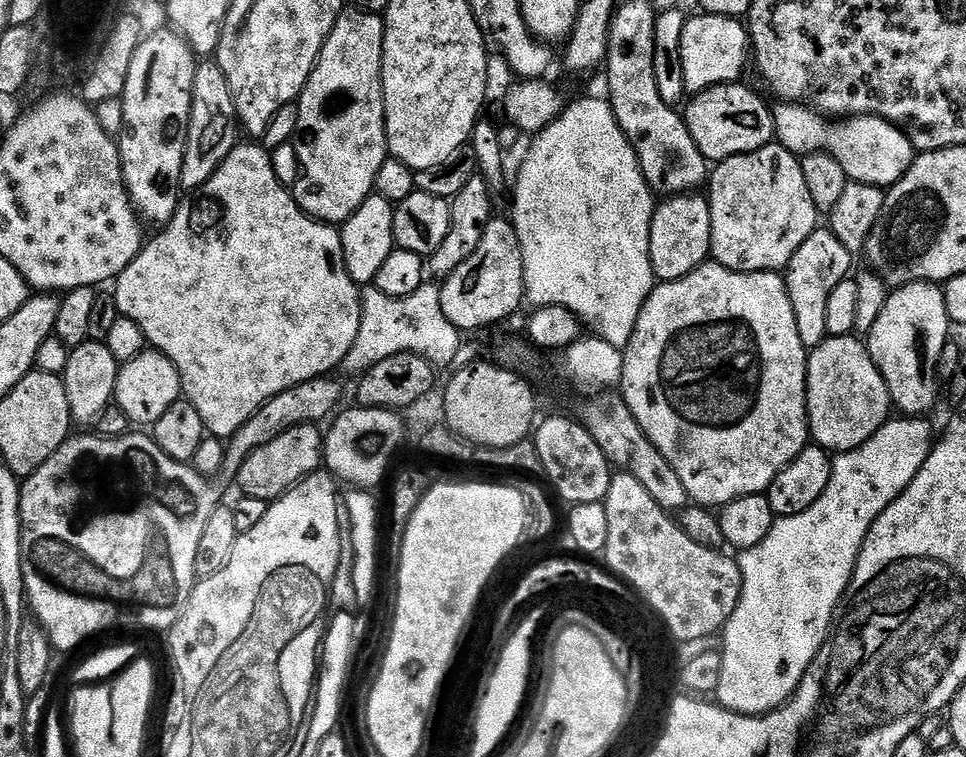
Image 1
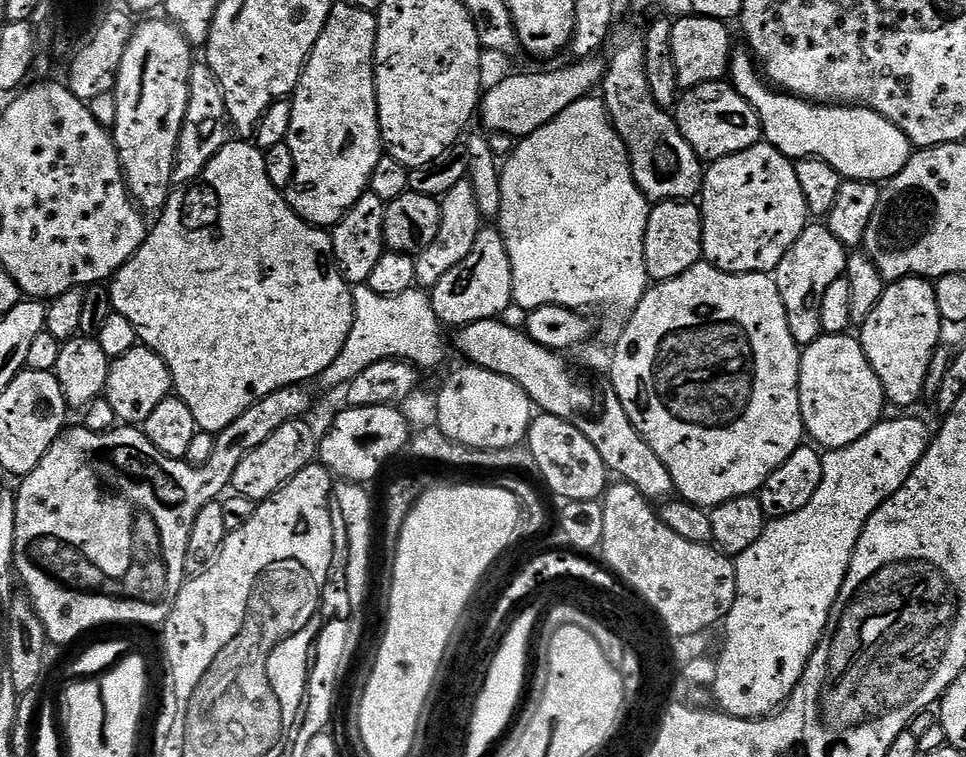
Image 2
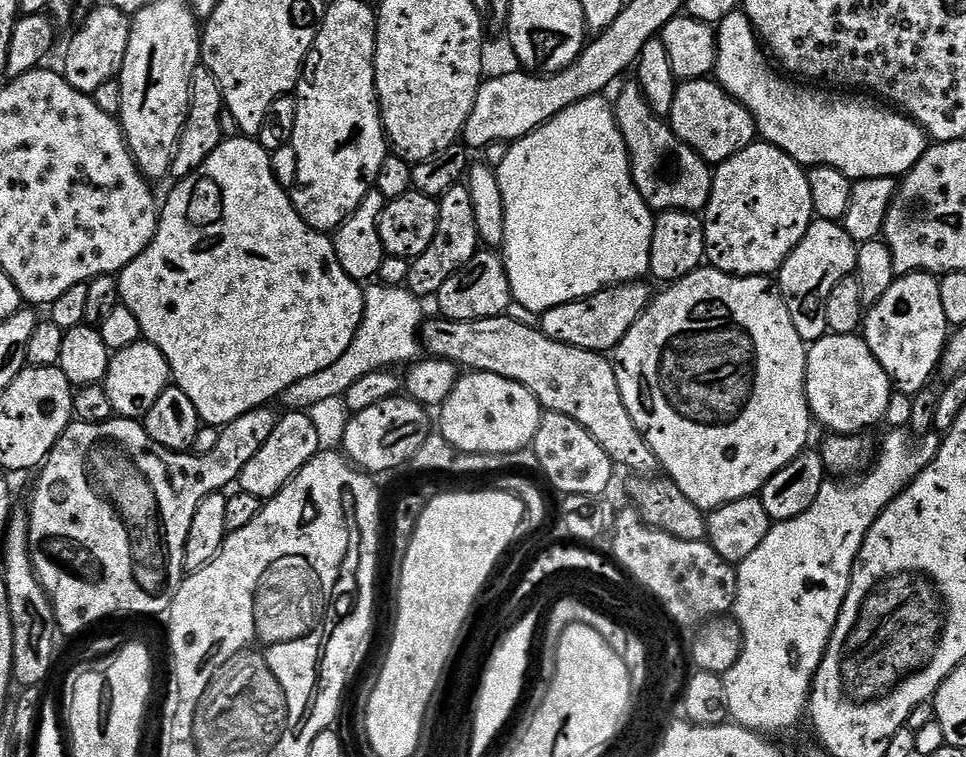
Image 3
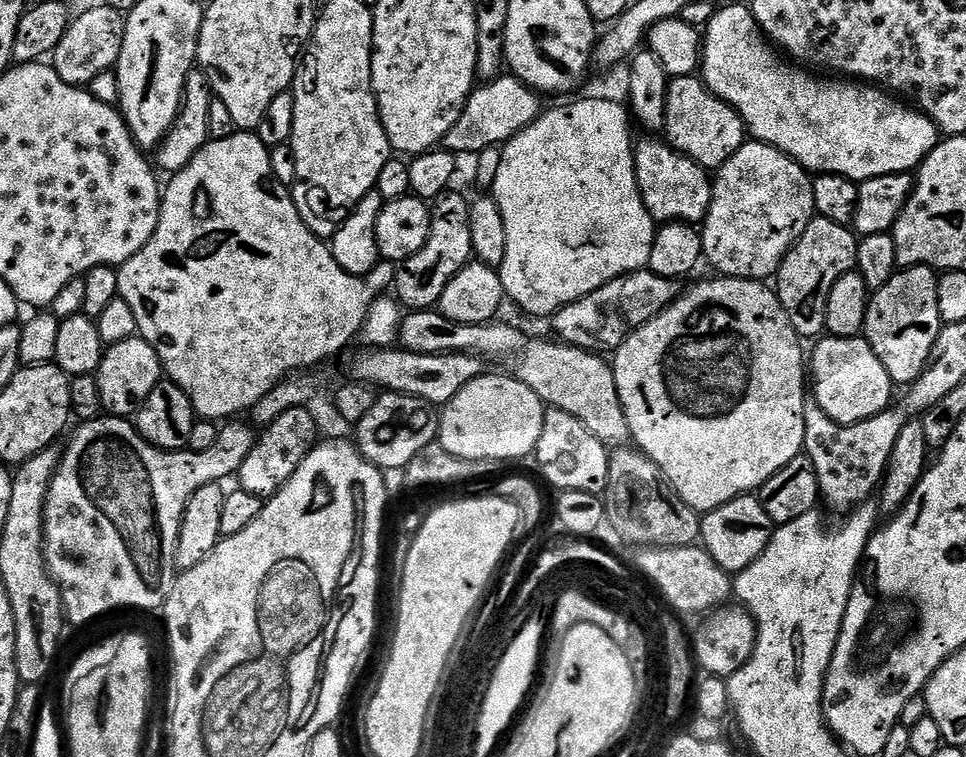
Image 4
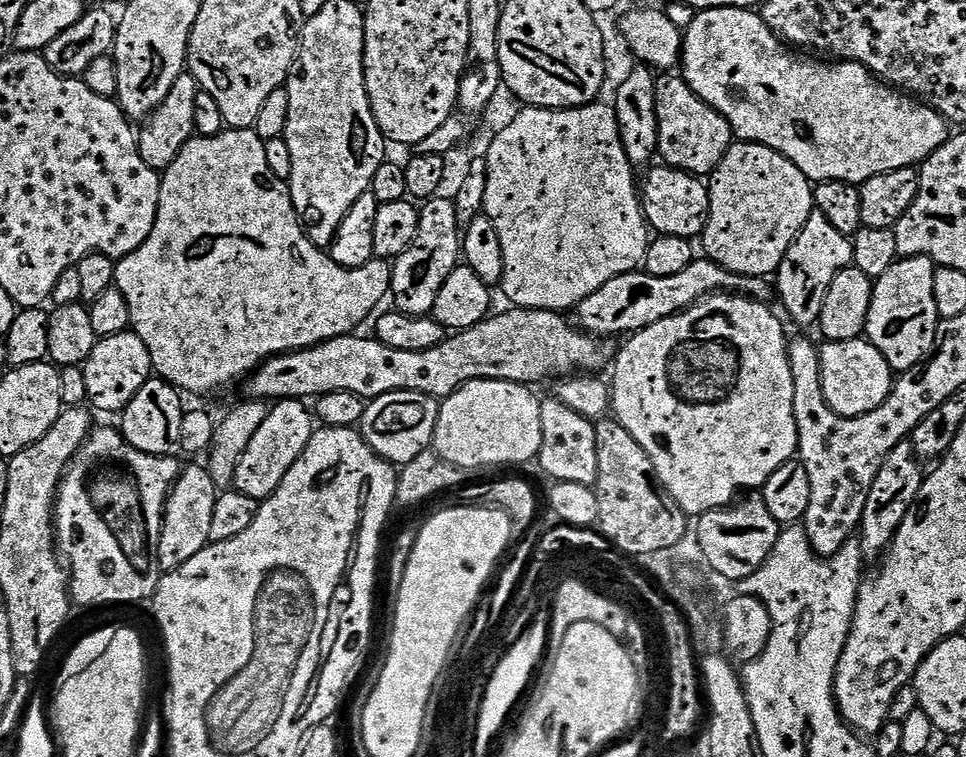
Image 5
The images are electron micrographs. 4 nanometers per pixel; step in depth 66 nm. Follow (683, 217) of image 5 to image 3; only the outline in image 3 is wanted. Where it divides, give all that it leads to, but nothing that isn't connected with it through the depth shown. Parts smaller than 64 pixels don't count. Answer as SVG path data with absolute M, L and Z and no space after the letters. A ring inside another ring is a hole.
M639 83L628 84L614 99L614 111L616 114L616 125L622 134L622 138L628 147L628 160L632 164L632 177L636 183L638 194L652 209L653 213L661 212L695 212L703 213L708 207L708 199L712 193L713 169L702 159L697 152L690 150L686 142L679 140L674 134L671 124L665 117L656 113L648 105L648 97Z

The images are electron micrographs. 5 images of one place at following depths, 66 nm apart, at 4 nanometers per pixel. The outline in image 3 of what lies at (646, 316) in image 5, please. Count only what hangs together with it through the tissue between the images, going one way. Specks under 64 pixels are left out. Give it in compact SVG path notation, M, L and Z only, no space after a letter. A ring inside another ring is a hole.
M644 282L614 284L585 300L566 302L562 306L546 310L539 317L538 327L546 334L546 338L554 338L554 342L608 354L618 347L622 338L626 338L630 326L634 326L634 322L642 318L642 314L652 303L653 295L653 289L648 289Z

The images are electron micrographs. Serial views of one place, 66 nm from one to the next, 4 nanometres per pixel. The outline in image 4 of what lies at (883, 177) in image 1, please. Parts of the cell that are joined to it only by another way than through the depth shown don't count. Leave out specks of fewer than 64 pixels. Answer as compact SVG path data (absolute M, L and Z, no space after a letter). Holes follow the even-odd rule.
M747 3L732 4L729 8L717 7L703 29L703 82L713 94L736 110L742 118L747 135L753 141L777 148L809 173L829 172L857 182L882 174L911 173L919 169L921 162L936 148L938 129L935 122L915 107L903 108L899 99L864 82L849 82L844 78L819 80L811 76L816 75L811 71L793 66L787 59L779 60L776 55L777 49L761 32Z

